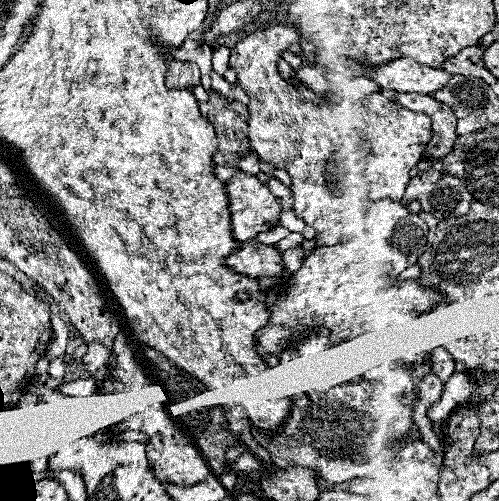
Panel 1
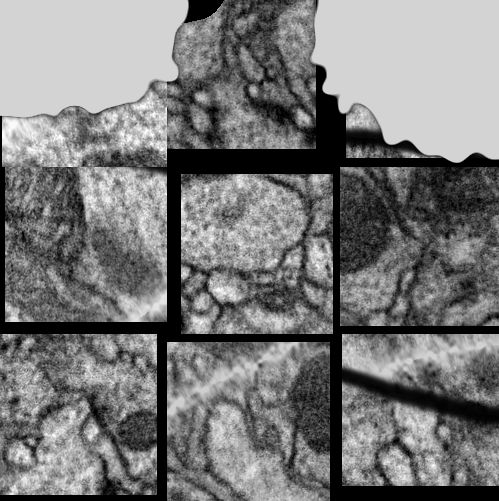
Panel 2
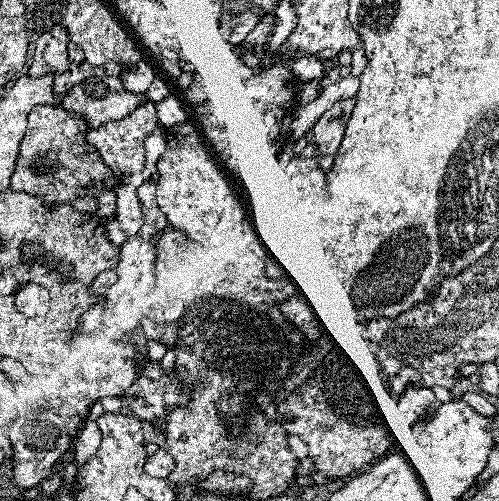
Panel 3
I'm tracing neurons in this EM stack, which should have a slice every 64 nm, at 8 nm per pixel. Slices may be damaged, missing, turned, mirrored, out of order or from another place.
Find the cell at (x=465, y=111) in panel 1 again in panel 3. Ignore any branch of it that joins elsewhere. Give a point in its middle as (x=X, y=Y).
(x=97, y=100)

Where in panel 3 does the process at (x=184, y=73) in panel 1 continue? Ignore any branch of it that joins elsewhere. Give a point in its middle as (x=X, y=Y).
(x=359, y=60)

